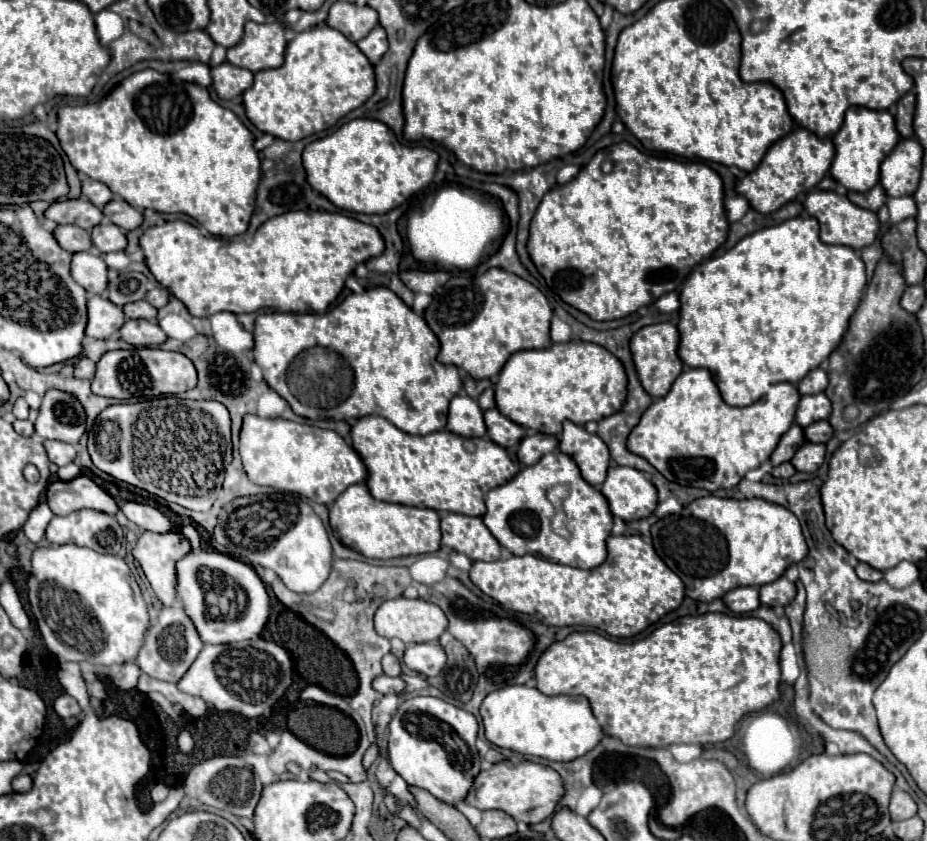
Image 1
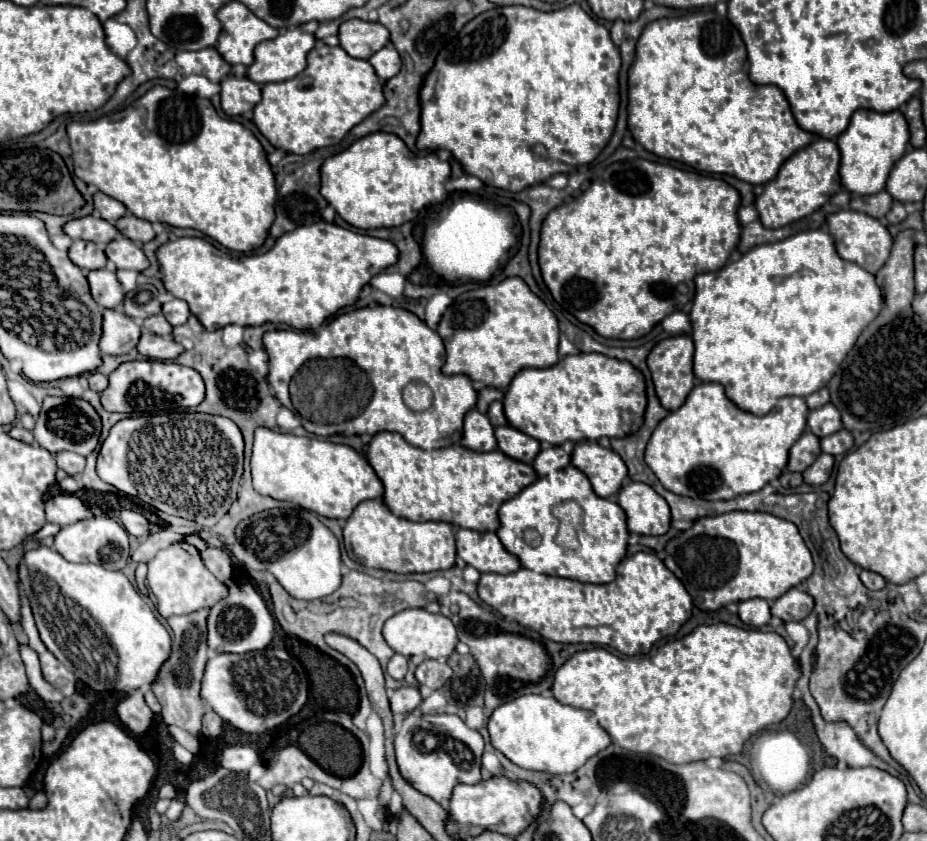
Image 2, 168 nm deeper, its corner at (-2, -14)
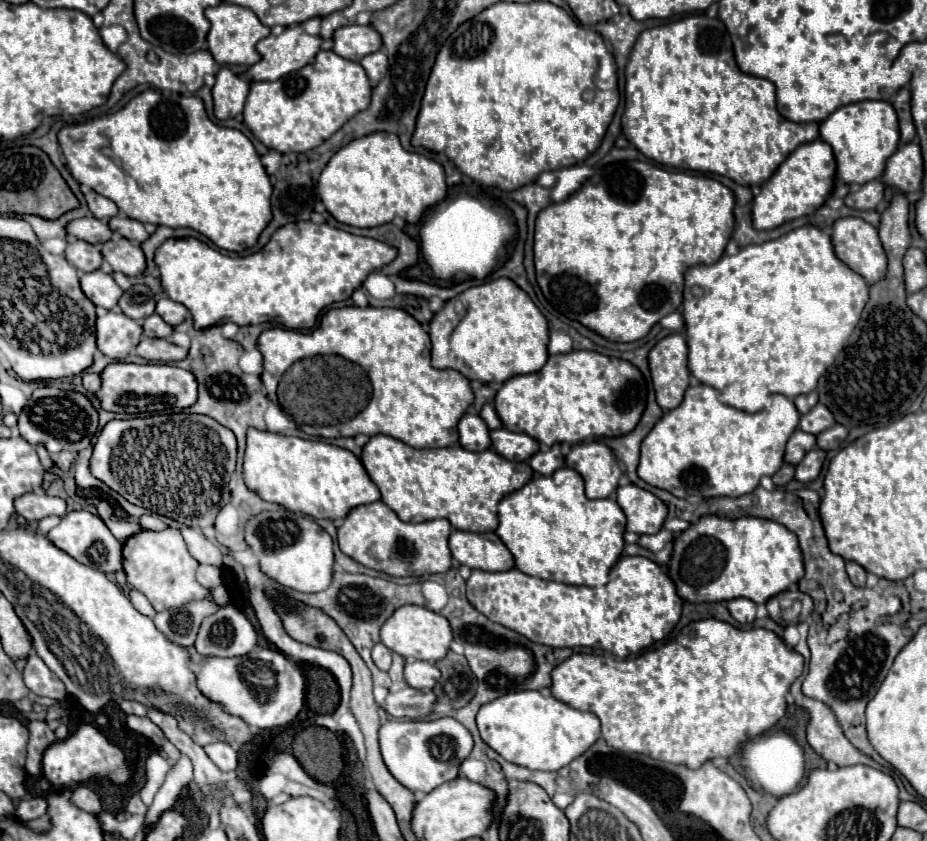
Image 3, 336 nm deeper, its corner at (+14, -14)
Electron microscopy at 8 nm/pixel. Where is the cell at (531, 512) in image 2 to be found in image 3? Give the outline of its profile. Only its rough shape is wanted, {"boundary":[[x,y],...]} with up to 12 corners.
{"boundary":[[566,466],[500,500],[516,568],[598,586],[622,508]]}

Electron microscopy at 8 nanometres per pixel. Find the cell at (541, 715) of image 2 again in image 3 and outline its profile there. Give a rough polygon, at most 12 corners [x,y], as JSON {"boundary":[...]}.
{"boundary":[[548,692],[504,694],[476,716],[504,760],[544,772],[600,738],[600,720]]}

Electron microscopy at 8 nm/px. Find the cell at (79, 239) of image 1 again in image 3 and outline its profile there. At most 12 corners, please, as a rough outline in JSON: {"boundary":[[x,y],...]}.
{"boundary":[[82,240],[66,246],[66,260],[80,272],[100,268],[102,254]]}

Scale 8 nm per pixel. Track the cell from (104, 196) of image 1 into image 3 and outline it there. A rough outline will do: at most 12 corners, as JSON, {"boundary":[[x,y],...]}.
{"boundary":[[86,190],[92,216],[108,220],[118,214],[112,200]]}

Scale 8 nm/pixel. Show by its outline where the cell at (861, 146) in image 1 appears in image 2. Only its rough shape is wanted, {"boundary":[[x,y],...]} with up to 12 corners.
{"boundary":[[856,110],[836,140],[852,194],[884,190],[906,152],[900,110]]}

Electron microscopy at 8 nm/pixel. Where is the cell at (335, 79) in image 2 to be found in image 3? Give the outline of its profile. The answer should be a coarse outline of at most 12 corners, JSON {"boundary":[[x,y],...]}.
{"boundary":[[320,50],[252,82],[244,124],[266,148],[308,152],[368,108],[358,62]]}

